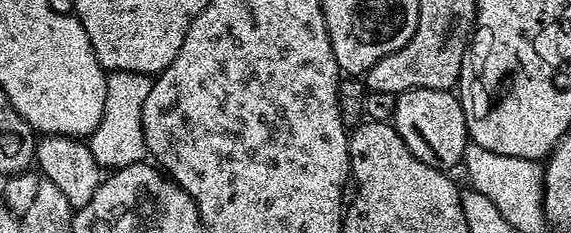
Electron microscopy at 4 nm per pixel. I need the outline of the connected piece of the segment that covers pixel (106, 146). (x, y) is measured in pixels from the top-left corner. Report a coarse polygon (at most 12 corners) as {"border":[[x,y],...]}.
{"border":[[140,72],[108,75],[103,117],[89,137],[100,169],[144,159]]}

